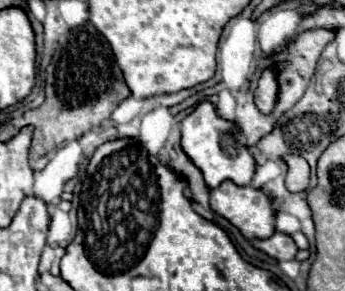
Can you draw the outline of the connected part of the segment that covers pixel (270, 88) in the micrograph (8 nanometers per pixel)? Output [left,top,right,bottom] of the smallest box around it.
[259,69,277,113]

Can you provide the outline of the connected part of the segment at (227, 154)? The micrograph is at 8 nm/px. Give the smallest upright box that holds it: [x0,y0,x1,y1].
[181,101,255,189]

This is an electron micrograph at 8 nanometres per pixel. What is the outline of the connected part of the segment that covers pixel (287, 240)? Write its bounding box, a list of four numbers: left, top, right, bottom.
[251,233,297,261]

